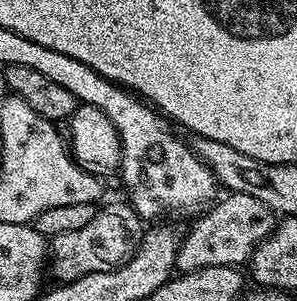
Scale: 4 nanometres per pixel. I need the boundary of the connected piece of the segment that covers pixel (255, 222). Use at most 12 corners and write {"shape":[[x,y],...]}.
{"shape":[[227,193],[181,235],[176,267],[249,263],[275,211]]}

